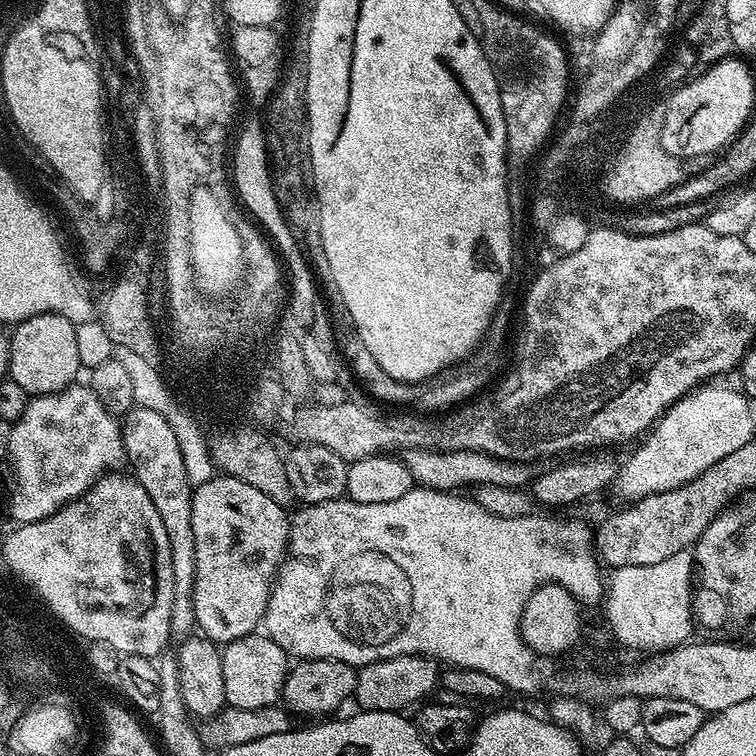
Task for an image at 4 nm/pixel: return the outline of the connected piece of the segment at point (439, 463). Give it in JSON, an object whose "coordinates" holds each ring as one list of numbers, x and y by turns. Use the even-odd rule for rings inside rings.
{"coordinates":[[406,448,402,459,406,470,410,470,413,481,419,487,433,488,439,492,455,493,457,490,475,489,477,486,502,486,503,488,524,488,533,479,533,465,518,460,494,458,485,452,474,450,450,450,439,452,437,448]]}

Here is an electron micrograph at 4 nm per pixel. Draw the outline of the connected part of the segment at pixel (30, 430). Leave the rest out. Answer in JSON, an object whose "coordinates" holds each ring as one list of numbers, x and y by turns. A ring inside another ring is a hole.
{"coordinates":[[82,384,31,397,26,410,9,427,12,497,8,512,17,525,50,518,50,514,83,496,94,481,125,463,121,421,91,386,83,384,83,388]]}

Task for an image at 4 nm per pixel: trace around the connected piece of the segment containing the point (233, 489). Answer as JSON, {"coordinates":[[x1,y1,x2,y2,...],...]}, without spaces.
{"coordinates":[[225,474,213,475,211,480,205,484,195,485,192,494,192,509,190,510,190,526,193,528,193,548,194,548,194,566,196,567,196,577,194,578,193,588,193,614,194,624,207,639,223,646,234,642,243,636,251,636,257,631,258,625,263,621,264,611,268,605,268,595,272,592,272,586,276,578,276,573,280,570,280,565,284,562,284,557,288,550,288,529,290,527,290,516,278,502,273,498,262,494,261,490,256,490,254,486,247,485,240,481,238,477]]}

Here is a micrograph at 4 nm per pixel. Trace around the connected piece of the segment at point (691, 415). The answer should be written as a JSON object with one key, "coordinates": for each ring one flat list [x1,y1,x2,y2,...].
{"coordinates":[[719,383,697,387,672,404,643,437,644,445,619,465,614,492,621,496,621,501,631,502,688,484,710,470,714,462,722,462,726,454,734,454,738,446,754,438,753,405,748,397,735,387,719,388,716,384]]}

